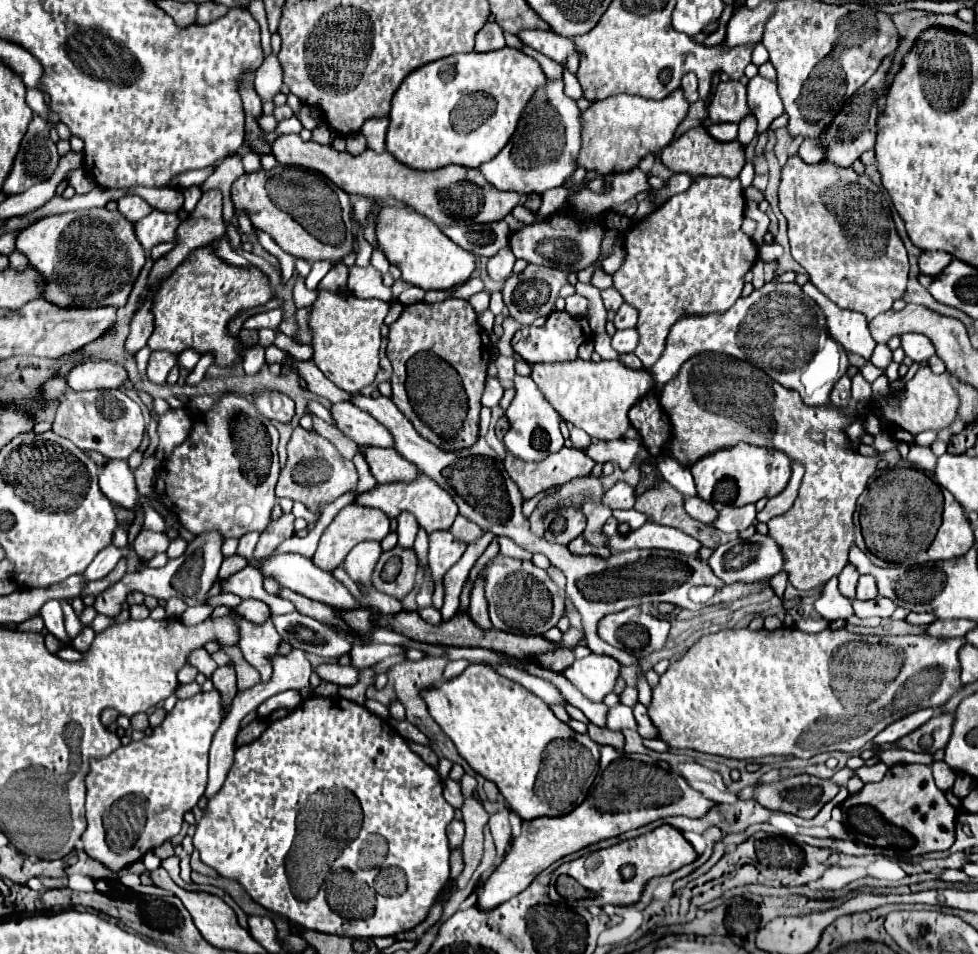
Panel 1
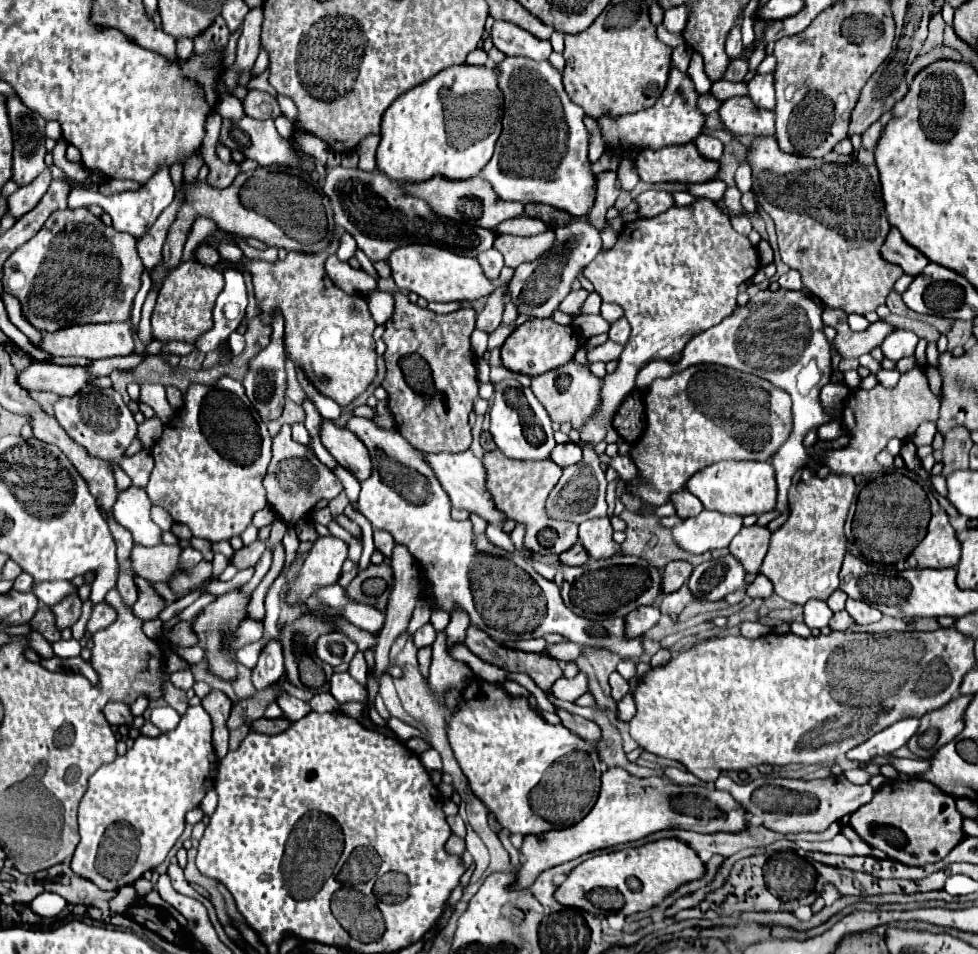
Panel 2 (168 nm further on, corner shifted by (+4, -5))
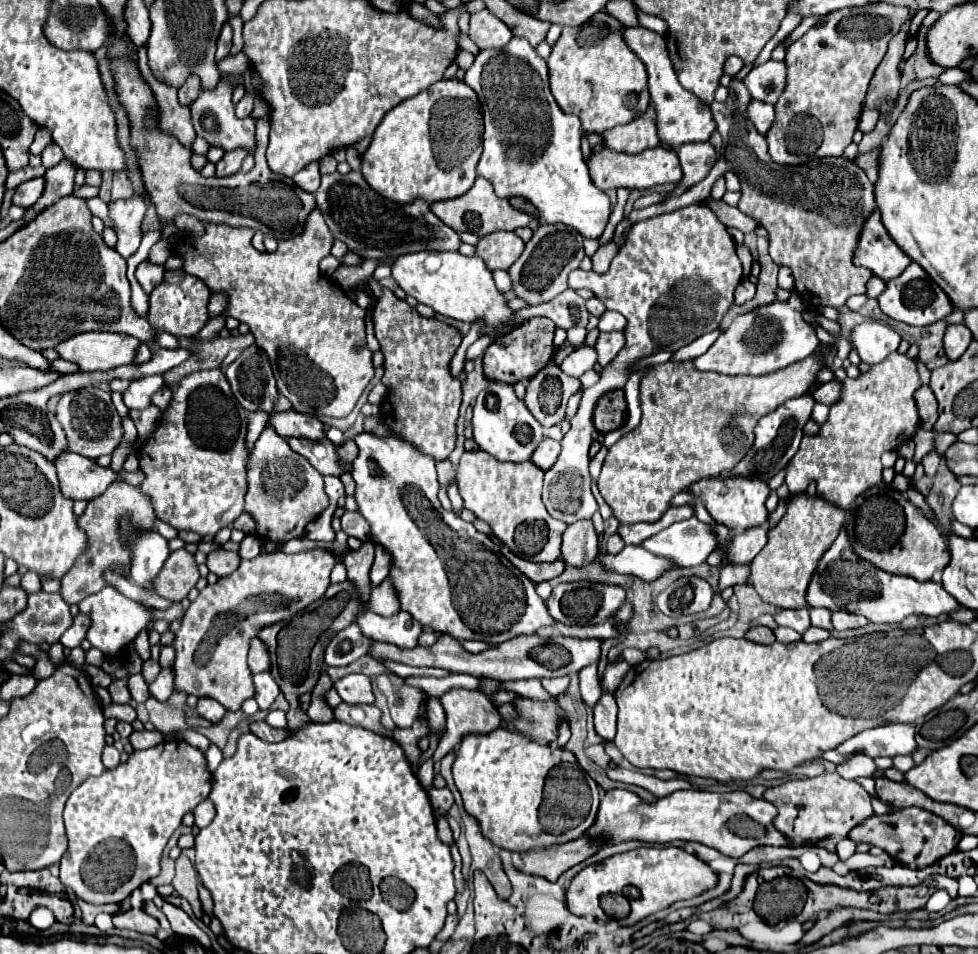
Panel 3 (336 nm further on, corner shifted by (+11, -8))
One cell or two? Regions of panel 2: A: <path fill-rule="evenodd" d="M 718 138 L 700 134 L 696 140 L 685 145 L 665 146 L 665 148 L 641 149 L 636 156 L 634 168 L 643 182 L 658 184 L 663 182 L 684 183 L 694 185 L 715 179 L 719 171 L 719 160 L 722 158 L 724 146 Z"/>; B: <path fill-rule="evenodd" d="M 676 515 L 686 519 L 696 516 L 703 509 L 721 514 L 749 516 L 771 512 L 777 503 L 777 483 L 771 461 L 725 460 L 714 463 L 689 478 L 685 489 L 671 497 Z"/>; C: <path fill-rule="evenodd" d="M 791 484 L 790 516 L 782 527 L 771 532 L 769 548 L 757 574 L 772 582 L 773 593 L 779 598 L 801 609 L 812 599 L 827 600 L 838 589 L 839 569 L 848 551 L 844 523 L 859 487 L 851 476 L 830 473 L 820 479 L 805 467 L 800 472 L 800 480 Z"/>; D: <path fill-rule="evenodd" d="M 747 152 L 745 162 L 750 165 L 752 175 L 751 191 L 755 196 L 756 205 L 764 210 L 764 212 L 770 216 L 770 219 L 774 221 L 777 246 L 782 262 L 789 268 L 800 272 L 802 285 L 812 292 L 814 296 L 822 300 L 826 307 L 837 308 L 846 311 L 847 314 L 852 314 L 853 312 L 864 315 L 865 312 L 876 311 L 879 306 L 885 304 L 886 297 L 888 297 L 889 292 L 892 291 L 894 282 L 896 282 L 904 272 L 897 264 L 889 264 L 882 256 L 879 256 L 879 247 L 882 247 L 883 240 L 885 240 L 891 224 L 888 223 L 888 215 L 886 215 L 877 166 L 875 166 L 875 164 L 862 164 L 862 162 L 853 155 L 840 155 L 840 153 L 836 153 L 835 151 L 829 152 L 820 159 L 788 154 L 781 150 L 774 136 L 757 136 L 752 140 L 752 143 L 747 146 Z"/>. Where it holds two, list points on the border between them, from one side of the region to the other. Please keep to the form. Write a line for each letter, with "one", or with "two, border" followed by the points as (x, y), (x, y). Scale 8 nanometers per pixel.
A: two, border (693, 142), (695, 148), (703, 157), (717, 162)
B: two, border (685, 489), (699, 501), (703, 508)
C: one
D: one

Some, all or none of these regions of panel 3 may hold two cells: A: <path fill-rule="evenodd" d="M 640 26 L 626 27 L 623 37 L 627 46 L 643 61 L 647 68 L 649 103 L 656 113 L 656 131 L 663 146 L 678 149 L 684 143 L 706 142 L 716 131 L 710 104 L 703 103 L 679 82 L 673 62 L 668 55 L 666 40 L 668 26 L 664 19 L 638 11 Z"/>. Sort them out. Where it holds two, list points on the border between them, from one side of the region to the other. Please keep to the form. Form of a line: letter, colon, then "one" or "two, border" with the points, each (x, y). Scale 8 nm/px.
A: two, border (640, 26), (654, 30), (663, 36)

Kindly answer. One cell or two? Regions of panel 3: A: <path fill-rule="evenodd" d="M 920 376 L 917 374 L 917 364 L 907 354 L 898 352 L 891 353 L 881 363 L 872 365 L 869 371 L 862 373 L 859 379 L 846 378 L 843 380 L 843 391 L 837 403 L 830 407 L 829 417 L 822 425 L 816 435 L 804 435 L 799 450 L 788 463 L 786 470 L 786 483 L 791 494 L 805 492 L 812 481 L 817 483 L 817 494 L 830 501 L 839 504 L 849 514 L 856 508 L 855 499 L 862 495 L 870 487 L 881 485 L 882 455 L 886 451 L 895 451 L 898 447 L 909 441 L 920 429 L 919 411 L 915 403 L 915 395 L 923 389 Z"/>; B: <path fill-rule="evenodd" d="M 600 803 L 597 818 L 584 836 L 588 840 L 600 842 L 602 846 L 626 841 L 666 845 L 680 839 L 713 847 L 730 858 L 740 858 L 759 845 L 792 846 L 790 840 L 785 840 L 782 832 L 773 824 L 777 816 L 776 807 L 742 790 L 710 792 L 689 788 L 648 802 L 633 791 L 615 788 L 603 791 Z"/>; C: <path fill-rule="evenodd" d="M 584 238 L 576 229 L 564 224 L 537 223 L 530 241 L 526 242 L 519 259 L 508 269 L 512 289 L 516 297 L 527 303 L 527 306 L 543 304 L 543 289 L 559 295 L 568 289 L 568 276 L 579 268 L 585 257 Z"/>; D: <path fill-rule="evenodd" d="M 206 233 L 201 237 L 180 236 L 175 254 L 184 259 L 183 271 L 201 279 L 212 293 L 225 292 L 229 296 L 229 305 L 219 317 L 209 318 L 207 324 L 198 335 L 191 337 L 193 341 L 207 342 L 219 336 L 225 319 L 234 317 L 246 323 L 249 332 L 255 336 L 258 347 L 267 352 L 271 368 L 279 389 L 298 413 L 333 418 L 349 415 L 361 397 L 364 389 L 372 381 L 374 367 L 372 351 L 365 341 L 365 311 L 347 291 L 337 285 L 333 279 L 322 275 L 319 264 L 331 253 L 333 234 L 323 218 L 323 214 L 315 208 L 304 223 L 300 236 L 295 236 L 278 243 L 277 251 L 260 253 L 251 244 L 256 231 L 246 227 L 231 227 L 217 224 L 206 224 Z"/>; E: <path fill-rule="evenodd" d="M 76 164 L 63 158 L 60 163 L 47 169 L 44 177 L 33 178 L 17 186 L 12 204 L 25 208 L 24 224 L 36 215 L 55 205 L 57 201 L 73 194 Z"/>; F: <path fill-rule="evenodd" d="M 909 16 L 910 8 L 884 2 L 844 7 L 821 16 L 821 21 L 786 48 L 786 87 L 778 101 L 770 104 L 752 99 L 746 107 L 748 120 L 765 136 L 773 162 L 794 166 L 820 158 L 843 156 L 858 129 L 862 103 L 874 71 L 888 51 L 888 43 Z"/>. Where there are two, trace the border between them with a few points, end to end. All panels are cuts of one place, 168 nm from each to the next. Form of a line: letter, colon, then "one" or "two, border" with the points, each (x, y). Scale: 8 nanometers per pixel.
A: one
B: one
C: one
D: one
E: two, border (44, 177), (42, 192), (36, 201), (26, 209)
F: two, border (774, 104), (774, 118), (764, 135)

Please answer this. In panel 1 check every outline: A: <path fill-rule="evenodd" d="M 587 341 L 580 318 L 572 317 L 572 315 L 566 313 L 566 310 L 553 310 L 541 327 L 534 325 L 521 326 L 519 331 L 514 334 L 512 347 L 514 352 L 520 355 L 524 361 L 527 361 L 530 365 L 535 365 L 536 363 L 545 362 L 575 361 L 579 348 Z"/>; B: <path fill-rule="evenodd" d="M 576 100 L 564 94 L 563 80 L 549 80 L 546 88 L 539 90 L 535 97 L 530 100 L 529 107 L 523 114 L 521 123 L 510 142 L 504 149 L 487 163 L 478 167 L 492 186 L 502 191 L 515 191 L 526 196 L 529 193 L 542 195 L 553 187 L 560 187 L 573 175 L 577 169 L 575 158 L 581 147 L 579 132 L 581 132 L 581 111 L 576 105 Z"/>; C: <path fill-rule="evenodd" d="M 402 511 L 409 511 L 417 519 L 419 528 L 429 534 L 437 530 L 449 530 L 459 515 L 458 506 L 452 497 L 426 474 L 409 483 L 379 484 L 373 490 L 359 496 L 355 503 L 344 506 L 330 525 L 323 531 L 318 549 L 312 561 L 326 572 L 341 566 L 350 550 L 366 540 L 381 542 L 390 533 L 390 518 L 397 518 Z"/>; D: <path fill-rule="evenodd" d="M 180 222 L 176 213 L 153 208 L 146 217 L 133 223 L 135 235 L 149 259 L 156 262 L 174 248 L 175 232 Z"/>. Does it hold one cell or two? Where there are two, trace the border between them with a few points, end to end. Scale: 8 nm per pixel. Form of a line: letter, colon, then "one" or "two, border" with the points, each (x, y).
A: one
B: one
C: two, border (355, 503), (379, 508), (389, 518)
D: two, border (174, 240), (159, 242), (147, 252)

